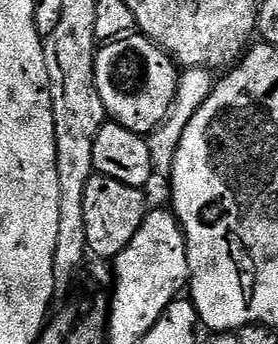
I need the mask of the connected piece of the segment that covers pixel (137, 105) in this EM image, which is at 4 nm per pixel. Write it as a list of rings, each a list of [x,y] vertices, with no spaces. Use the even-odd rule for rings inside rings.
[[[138,32],[116,42],[102,43],[95,51],[95,87],[101,96],[101,104],[105,104],[108,119],[144,136],[154,134],[171,113],[175,94],[179,91],[180,75],[174,57]]]

